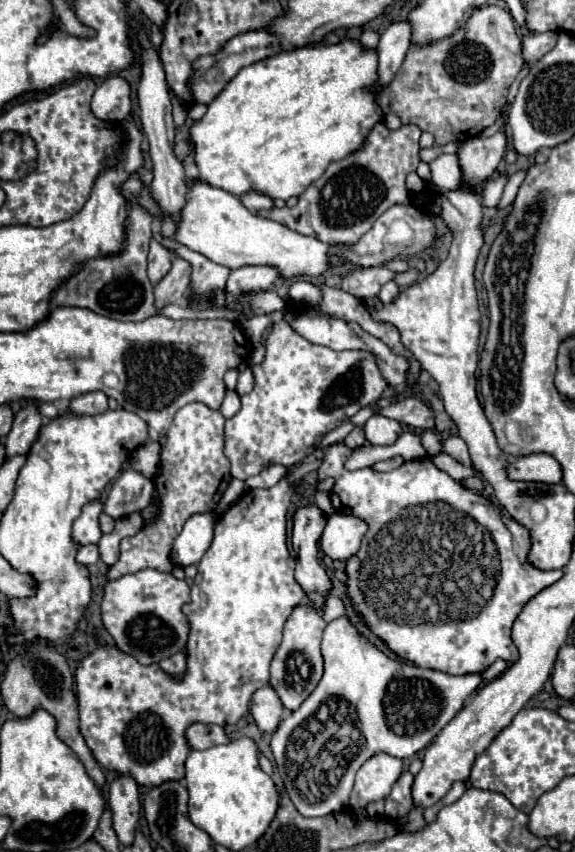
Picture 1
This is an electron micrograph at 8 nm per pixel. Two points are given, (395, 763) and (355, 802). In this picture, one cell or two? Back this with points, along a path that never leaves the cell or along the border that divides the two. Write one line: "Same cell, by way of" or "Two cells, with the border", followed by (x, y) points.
Same cell, by way of (376, 786)

